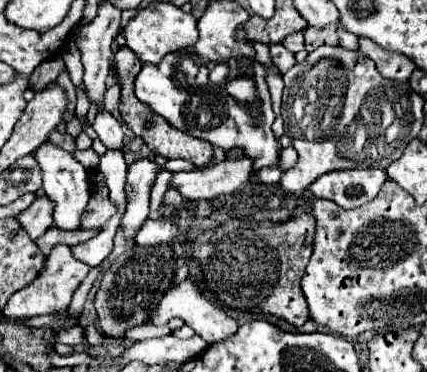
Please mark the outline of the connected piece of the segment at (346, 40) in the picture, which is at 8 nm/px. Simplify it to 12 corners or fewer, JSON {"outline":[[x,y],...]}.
{"outline":[[341,23],[337,31],[345,49],[357,51],[357,35],[343,31]]}

